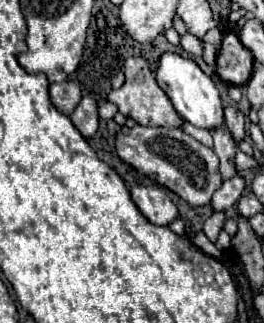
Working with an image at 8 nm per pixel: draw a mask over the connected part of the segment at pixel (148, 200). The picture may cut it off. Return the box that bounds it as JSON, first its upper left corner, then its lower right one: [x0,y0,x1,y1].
[130,186,178,226]

